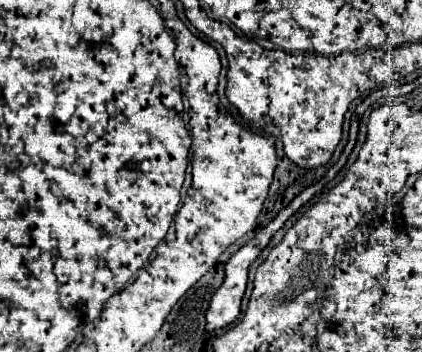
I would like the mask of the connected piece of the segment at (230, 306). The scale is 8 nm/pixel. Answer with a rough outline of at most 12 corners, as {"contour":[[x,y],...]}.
{"contour":[[360,120],[326,175],[296,195],[224,267],[224,283],[206,311],[206,331],[218,331],[240,315],[248,267],[272,235],[346,165]]}

